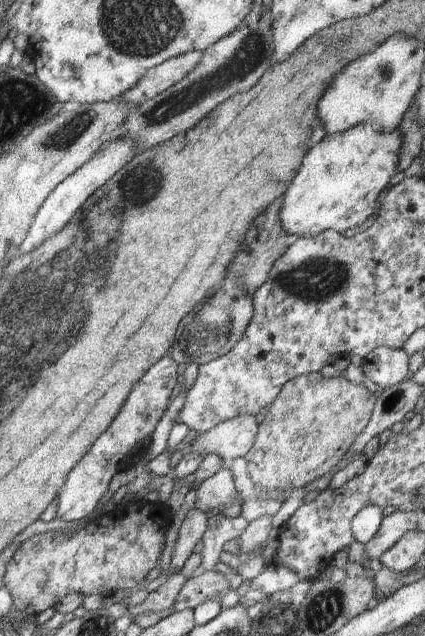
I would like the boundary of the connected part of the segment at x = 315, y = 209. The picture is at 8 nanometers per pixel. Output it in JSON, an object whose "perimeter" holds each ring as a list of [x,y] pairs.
{"perimeter":[[[373,120],[343,133],[327,133],[305,154],[303,164],[285,192],[280,210],[282,228],[299,238],[316,236],[327,230],[345,233],[362,225],[375,213],[379,194],[398,173],[401,142],[400,128],[391,133],[379,133]]]}

